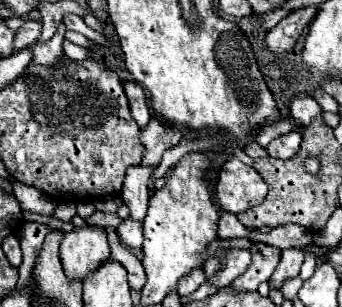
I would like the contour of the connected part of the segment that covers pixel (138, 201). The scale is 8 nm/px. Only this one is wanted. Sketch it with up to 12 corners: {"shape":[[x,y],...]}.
{"shape":[[152,168],[126,172],[122,200],[130,218],[142,222],[148,212]]}

